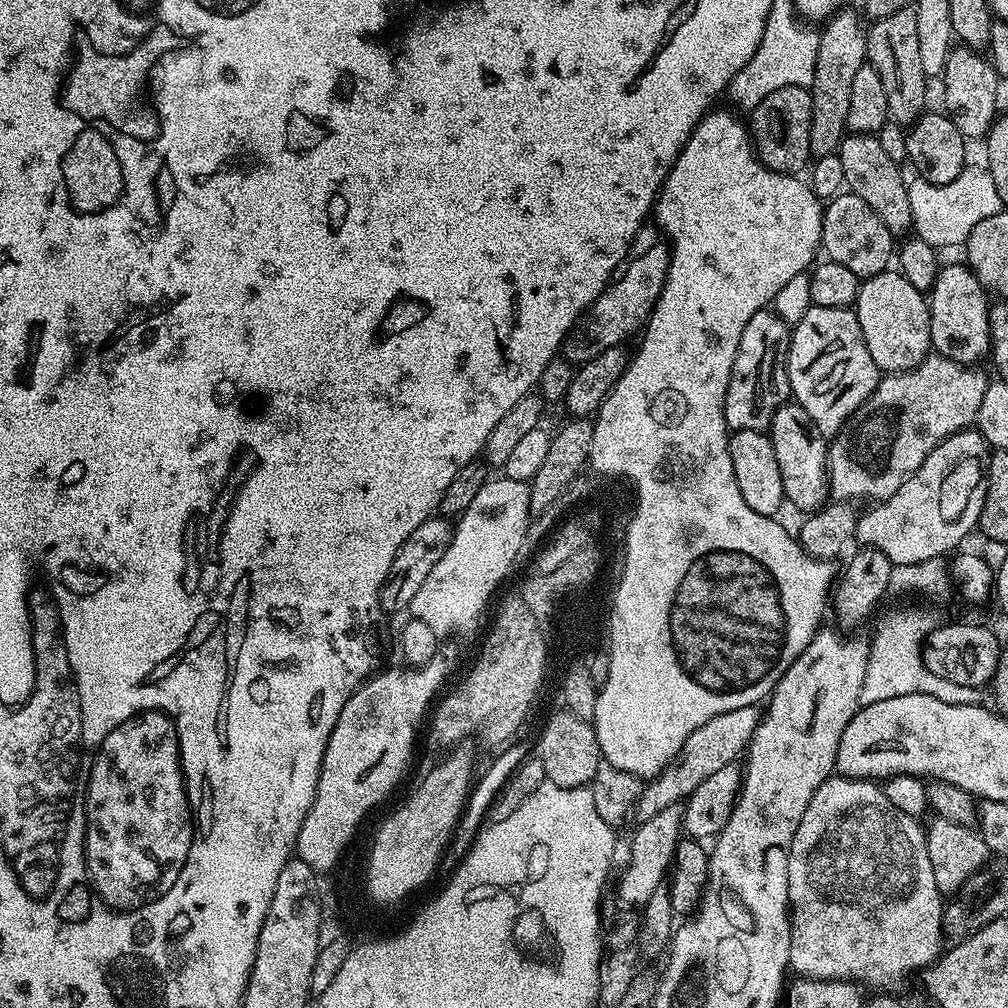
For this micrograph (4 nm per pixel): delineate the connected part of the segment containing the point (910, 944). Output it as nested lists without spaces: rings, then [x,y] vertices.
[[[836,774],[822,786],[818,786],[814,798],[810,798],[810,806],[806,806],[806,814],[802,814],[802,822],[798,822],[798,830],[792,839],[788,859],[788,906],[792,921],[788,966],[793,973],[796,972],[797,977],[810,980],[850,980],[865,989],[896,990],[892,988],[898,987],[911,972],[919,973],[932,967],[940,959],[945,947],[944,940],[946,941],[946,906],[938,886],[934,886],[934,870],[930,866],[930,854],[926,854],[925,829],[922,824],[920,828],[920,823],[917,817],[902,814],[902,810],[898,810],[898,806],[894,806],[894,802],[886,798],[883,787],[871,780],[852,780],[849,776]]]

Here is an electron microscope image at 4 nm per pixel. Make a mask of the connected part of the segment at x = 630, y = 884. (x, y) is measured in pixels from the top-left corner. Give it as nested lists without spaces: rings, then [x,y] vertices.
[[[674,803],[638,824],[639,827],[632,836],[628,864],[618,882],[618,894],[625,905],[643,907],[650,900],[650,895],[654,894],[655,887],[665,881],[673,854],[682,839],[683,823],[683,803]]]

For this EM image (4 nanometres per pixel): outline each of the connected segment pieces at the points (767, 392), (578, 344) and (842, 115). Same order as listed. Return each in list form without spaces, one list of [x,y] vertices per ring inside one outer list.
[[[775,311],[756,312],[754,318],[746,322],[724,395],[724,417],[732,432],[768,432],[774,414],[782,405],[789,403],[792,387],[788,377],[788,347],[791,337],[789,324]]]
[[[657,242],[646,253],[631,257],[623,265],[619,275],[609,283],[603,294],[580,315],[572,331],[564,337],[563,359],[573,366],[579,366],[590,362],[590,358],[598,358],[598,354],[602,354],[602,350],[610,350],[610,346],[628,342],[636,331],[637,335],[647,325],[648,315],[652,313],[662,294],[662,286],[668,277],[671,257],[671,247],[664,242]]]
[[[849,6],[833,12],[819,29],[818,58],[814,66],[814,82],[810,89],[810,150],[813,157],[830,156],[839,149],[848,126],[846,114],[850,114],[850,89],[854,82],[854,74],[858,74],[858,70],[866,63],[868,28],[865,17],[857,9],[856,13],[854,8]]]

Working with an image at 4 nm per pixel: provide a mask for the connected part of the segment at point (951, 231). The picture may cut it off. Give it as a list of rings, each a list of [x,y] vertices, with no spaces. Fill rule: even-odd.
[[[966,166],[962,174],[954,178],[954,182],[945,184],[931,184],[929,180],[919,178],[909,179],[908,193],[915,235],[930,242],[930,246],[937,250],[952,248],[955,244],[963,245],[970,230],[974,230],[974,226],[982,222],[982,218],[990,218],[1005,207],[1002,198],[998,198],[994,178],[984,166],[980,168]]]

